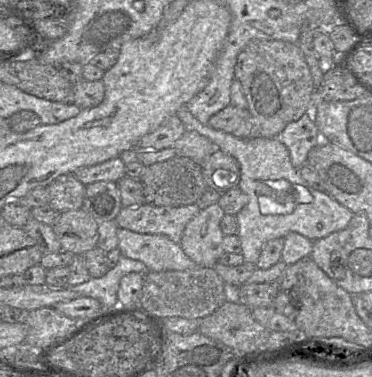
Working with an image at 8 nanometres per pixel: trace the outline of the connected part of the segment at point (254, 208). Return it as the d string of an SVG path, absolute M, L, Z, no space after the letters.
M182 105L176 115L186 131L196 131L208 138L215 149L233 156L240 166L238 187L248 195L248 203L235 216L238 222L237 236L241 243L241 254L245 262L256 264L263 246L270 240L284 238L290 232L297 232L315 241L344 229L354 213L325 191L312 188L298 173L290 160L289 151L276 138L239 138L215 130L199 122Z

